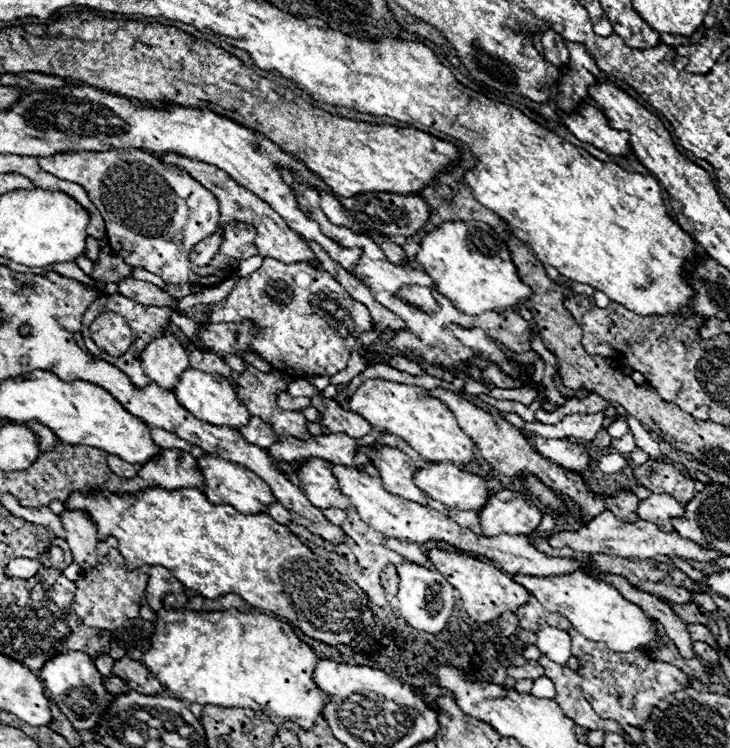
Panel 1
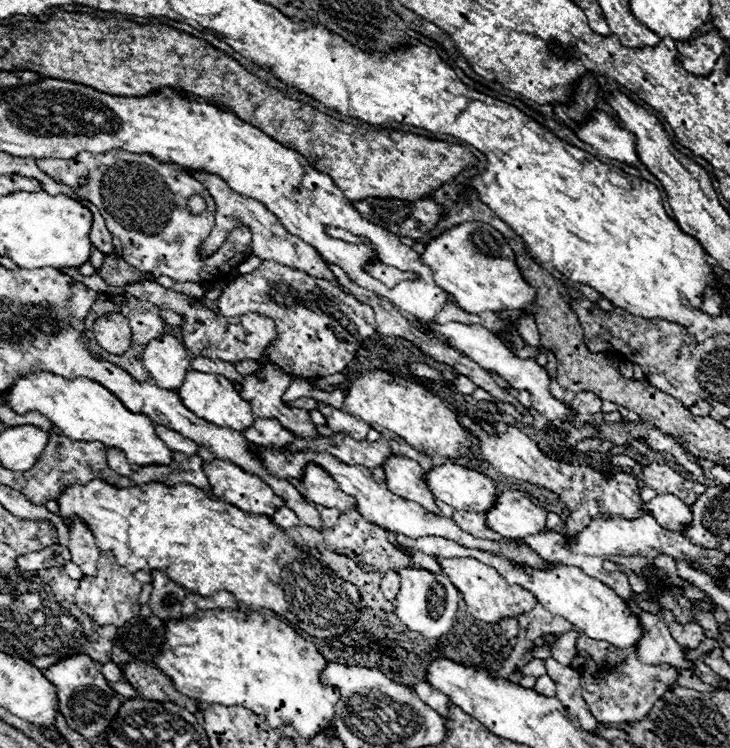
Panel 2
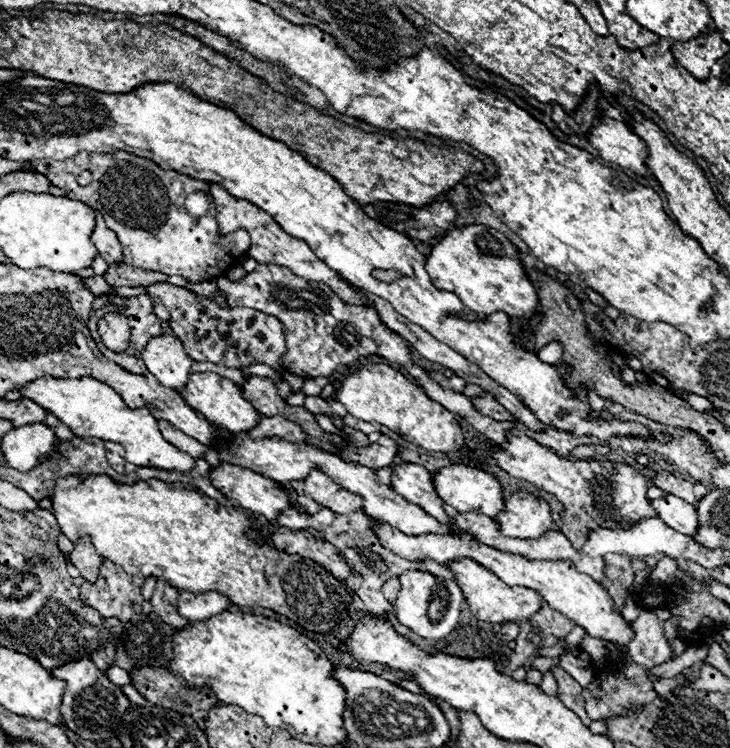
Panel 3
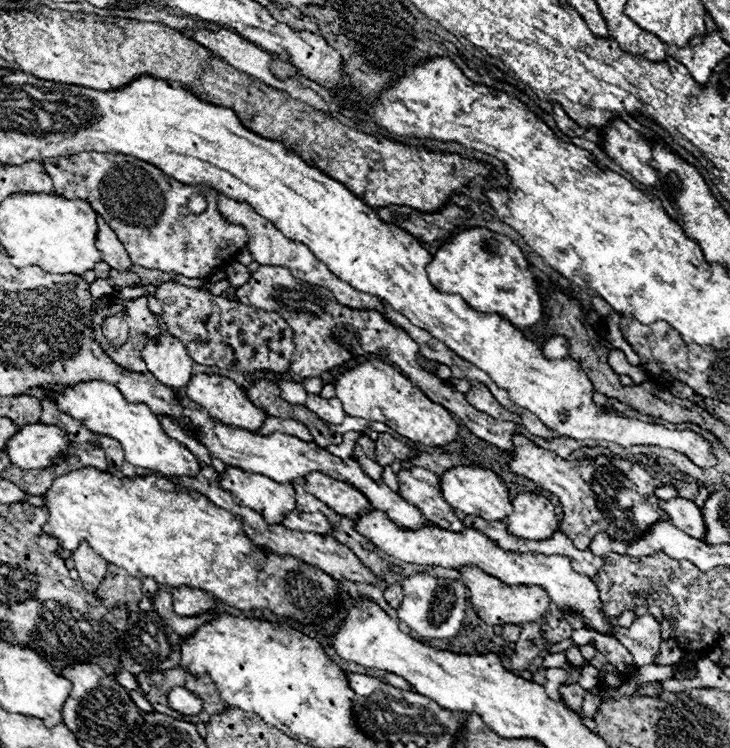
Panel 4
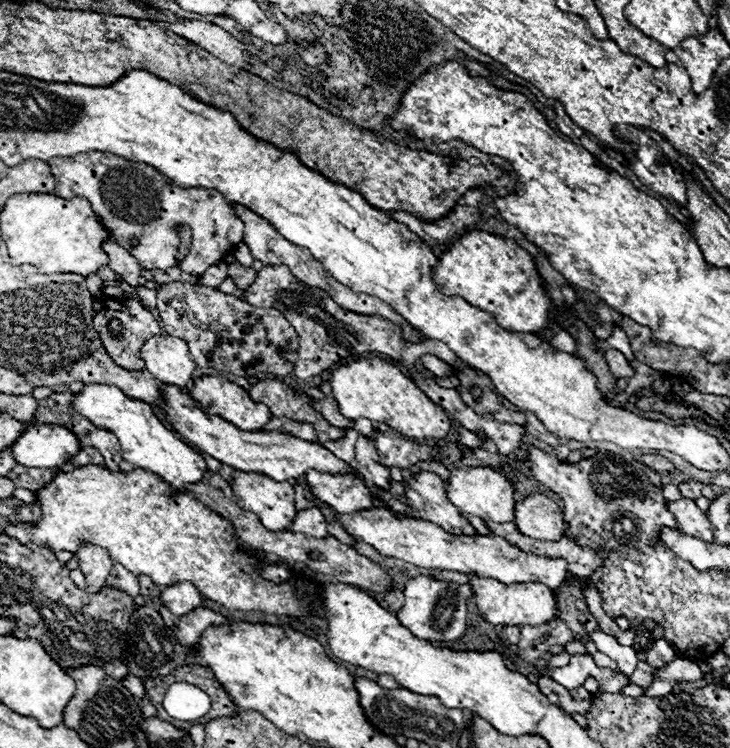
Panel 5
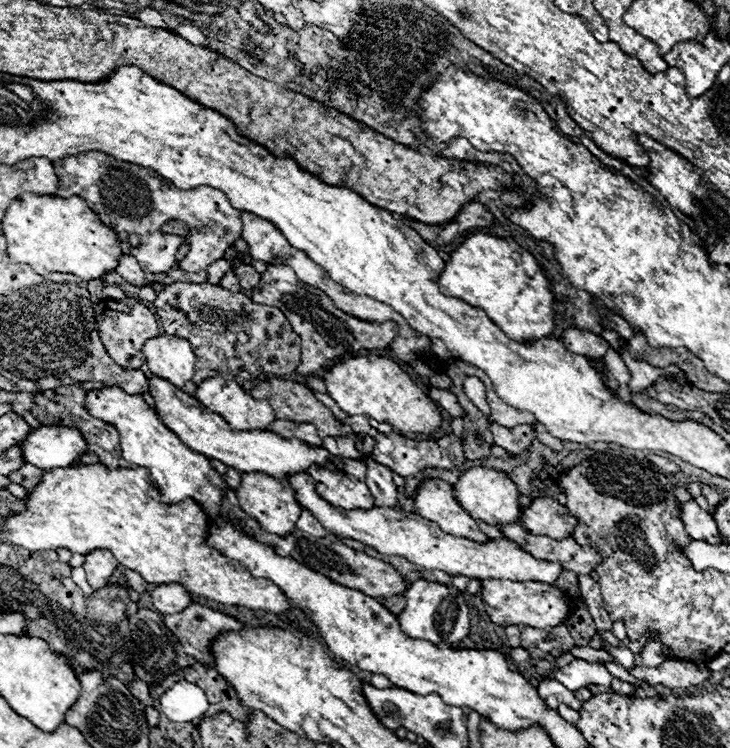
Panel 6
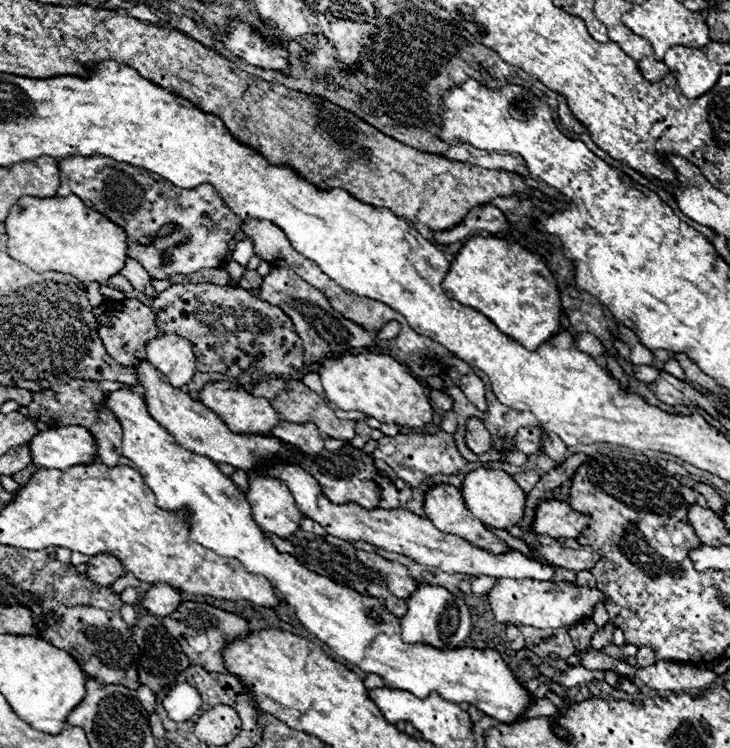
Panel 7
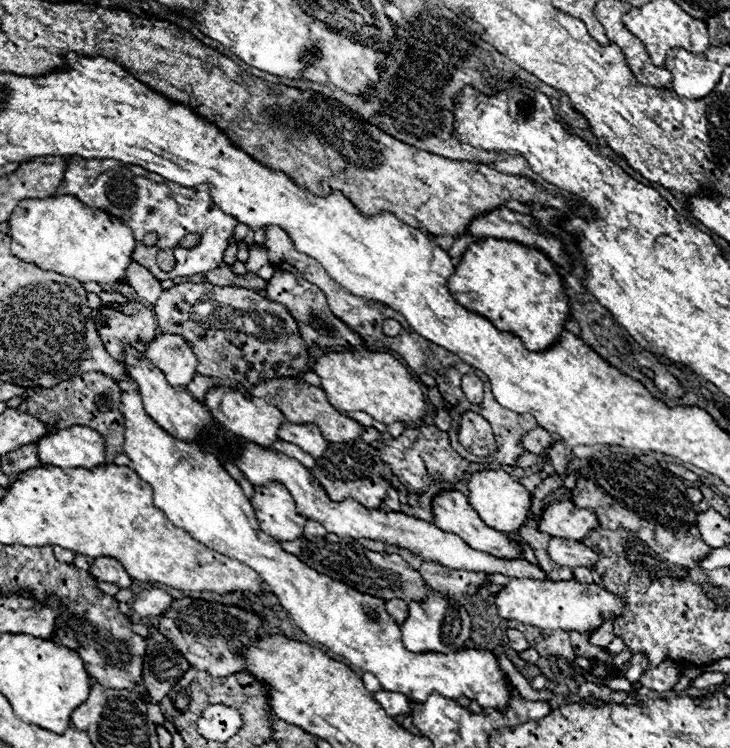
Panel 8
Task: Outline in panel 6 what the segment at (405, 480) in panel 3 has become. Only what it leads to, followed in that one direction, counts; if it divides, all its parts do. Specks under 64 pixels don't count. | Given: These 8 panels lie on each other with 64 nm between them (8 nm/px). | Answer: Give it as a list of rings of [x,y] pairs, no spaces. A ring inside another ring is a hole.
[[[444,480],[422,482],[418,494],[414,496],[416,514],[436,522],[446,534],[470,538],[474,542],[488,542],[490,536],[486,536],[478,522],[458,504],[452,490],[452,484]]]

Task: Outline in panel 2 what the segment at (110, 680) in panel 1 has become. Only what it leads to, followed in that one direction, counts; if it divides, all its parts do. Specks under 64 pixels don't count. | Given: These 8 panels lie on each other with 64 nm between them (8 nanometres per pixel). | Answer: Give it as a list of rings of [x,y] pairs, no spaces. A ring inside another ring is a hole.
[[[125,680],[120,682],[110,684],[111,688],[118,692],[118,694],[122,695],[125,698],[134,698],[138,695],[138,692],[128,684]]]

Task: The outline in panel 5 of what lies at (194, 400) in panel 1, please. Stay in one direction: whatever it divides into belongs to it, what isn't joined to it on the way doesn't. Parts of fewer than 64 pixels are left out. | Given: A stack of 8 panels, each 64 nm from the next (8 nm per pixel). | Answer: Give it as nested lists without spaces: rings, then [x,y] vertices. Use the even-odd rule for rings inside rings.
[[[202,376],[202,378],[198,378],[194,382],[190,398],[198,400],[208,414],[216,414],[240,430],[262,430],[272,420],[272,412],[268,412],[268,406],[254,402],[244,388],[240,388],[238,384],[230,382],[224,376]]]

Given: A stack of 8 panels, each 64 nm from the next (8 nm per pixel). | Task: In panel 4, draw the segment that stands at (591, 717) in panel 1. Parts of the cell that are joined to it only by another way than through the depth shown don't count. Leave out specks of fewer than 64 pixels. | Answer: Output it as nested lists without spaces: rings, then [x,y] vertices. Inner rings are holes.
[[[579,684],[562,685],[559,688],[559,692],[562,699],[566,703],[567,707],[574,710],[579,716],[582,717],[581,705],[586,690],[580,688]]]

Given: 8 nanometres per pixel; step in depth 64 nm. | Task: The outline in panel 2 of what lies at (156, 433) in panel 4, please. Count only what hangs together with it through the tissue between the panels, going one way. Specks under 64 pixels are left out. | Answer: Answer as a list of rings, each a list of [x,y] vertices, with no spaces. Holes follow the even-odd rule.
[[[40,372],[22,378],[8,390],[8,394],[8,404],[16,412],[22,414],[28,410],[38,410],[50,422],[54,422],[64,432],[64,436],[72,440],[100,440],[108,448],[118,446],[124,450],[126,460],[138,466],[168,466],[172,462],[172,450],[158,438],[152,420],[146,414],[130,412],[108,388],[90,378],[66,380],[50,372]]]

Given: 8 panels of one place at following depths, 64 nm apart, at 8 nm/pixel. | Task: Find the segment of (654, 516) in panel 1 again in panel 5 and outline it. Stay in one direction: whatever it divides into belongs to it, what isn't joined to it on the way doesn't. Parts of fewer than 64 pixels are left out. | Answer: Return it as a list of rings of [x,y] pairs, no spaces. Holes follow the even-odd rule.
[[[682,498],[668,504],[668,510],[672,510],[676,522],[680,524],[680,530],[692,538],[700,538],[704,542],[714,542],[714,528],[708,520],[706,512],[702,512],[694,500]]]

